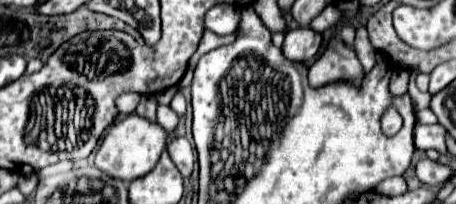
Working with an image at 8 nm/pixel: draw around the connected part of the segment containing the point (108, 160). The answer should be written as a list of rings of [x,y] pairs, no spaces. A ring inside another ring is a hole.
[[[129,114],[107,128],[95,156],[95,166],[105,174],[109,174],[111,178],[131,182],[153,170],[161,152],[165,150],[165,144],[167,144],[167,132],[159,124],[149,122],[147,118],[139,118],[137,114]]]

